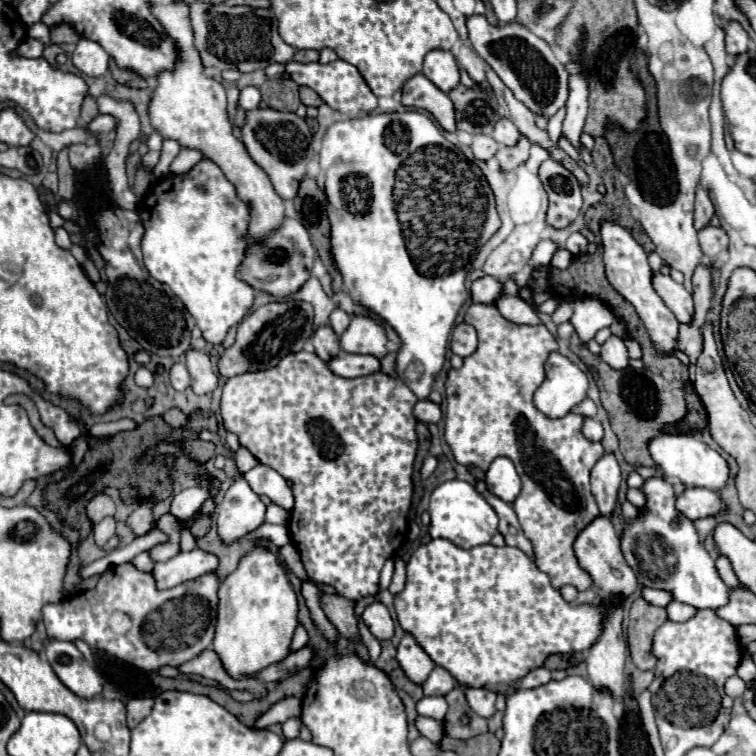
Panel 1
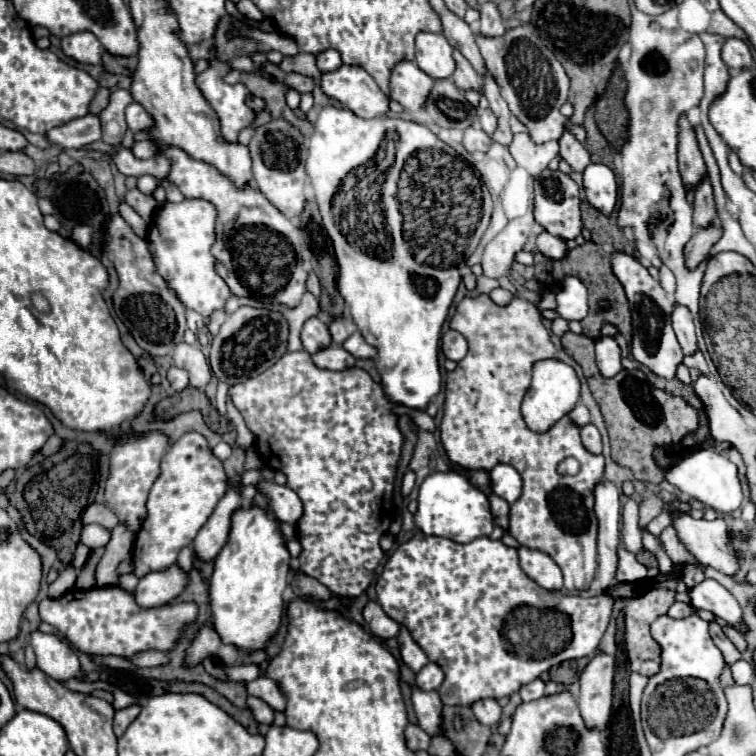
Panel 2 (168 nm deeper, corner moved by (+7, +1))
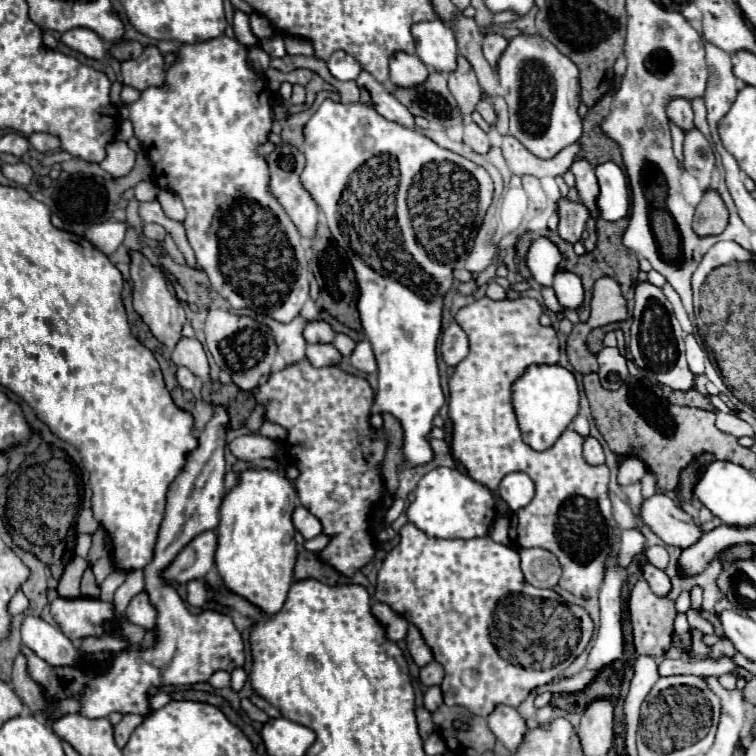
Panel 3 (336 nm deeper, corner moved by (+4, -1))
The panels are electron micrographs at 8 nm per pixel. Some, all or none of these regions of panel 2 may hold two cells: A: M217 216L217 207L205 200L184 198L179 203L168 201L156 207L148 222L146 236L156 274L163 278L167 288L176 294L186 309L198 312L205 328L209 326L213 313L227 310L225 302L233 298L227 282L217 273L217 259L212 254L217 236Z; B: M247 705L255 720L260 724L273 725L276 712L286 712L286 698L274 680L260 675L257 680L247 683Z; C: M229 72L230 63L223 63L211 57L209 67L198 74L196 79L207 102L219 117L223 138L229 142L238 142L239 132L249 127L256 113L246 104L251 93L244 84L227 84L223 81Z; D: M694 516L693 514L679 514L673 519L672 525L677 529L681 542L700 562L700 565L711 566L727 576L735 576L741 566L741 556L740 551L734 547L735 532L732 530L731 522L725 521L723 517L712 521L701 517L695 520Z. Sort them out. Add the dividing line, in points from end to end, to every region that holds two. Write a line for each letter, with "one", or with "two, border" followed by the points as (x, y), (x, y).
A: one
B: two, border (248, 696), (253, 695), (264, 700), (276, 711)
C: one
D: one

